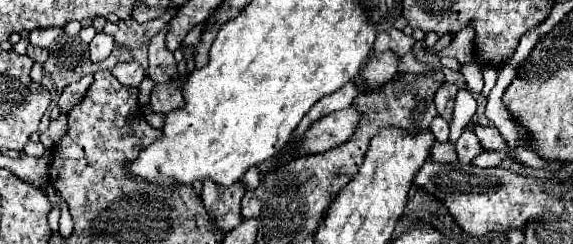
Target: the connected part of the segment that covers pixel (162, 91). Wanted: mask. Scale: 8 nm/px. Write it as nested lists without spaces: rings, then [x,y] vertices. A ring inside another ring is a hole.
[[[173,80],[169,84],[157,84],[153,88],[153,92],[151,92],[151,108],[155,112],[167,114],[169,110],[175,110],[175,108],[185,106],[183,94],[177,88],[177,84],[179,84],[179,80]]]

